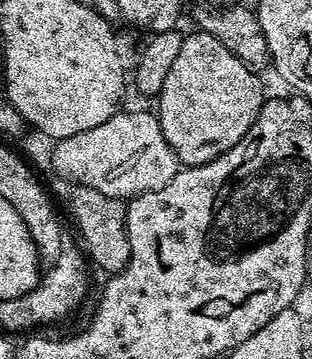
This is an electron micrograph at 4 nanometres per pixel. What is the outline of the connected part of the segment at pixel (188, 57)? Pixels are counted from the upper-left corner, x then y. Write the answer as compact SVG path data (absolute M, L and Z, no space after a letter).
M201 32L193 33L187 33L183 37L180 53L176 55L168 77L164 79L164 88L156 96L156 113L160 128L164 132L164 140L168 140L174 155L183 167L203 166L216 160L221 154L227 154L258 119L264 101L262 82L258 79L261 77L255 71L249 70L243 62L236 60L236 56L232 56L232 52L228 52L228 48L224 48L224 44L216 40L216 36Z

